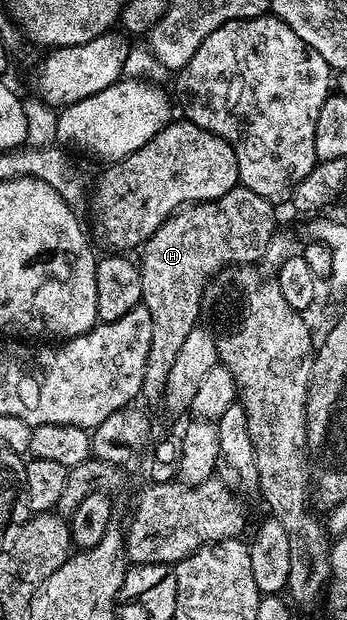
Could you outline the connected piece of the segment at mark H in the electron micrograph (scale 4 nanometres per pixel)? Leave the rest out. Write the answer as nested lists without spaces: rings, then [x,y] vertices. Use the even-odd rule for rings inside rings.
[[[239,185],[224,193],[224,197],[207,203],[192,203],[175,211],[141,248],[141,306],[152,313],[154,326],[142,382],[143,400],[154,403],[163,398],[168,373],[188,333],[199,326],[202,294],[210,278],[235,265],[257,264],[265,256],[270,238],[276,234],[274,211],[275,204],[260,197],[260,193],[252,193],[252,189]]]

